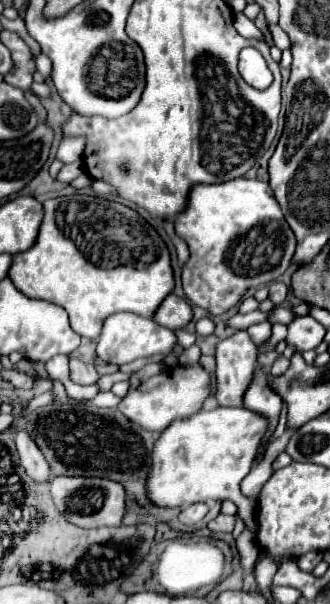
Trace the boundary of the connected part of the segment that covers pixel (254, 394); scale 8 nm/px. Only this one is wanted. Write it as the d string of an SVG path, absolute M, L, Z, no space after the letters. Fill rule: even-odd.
M256 367L254 381L244 397L244 407L266 417L266 421L268 421L268 431L264 433L264 437L258 445L258 455L266 449L272 433L276 431L278 421L280 421L280 411L282 411L282 399L276 393L270 393L270 389L266 389L266 373L268 373L268 369Z

